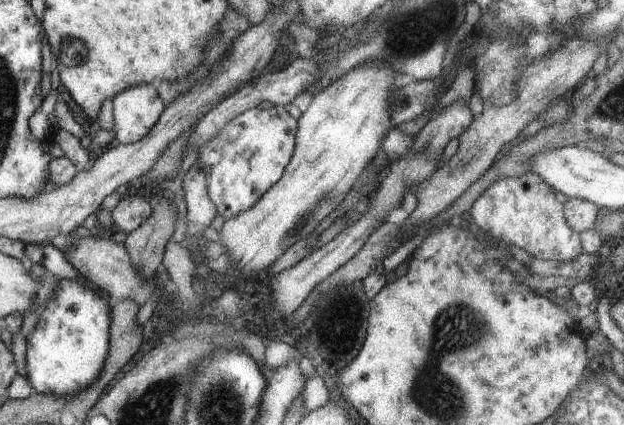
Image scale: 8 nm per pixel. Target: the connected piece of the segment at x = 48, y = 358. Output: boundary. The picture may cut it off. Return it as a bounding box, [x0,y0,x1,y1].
[26,279,111,397]

